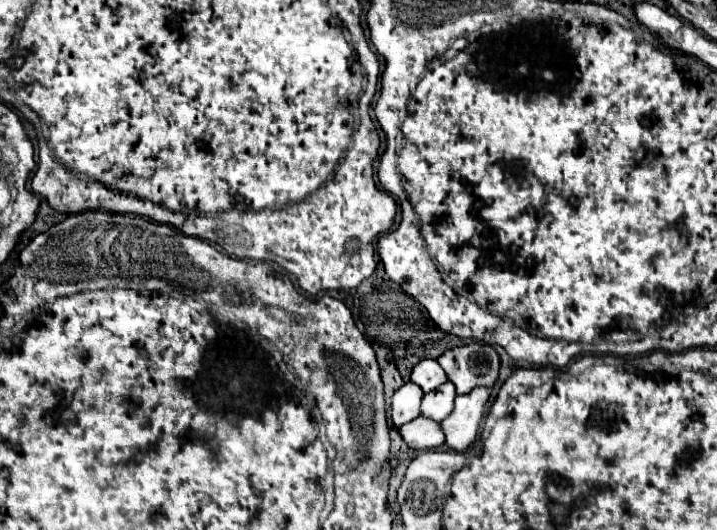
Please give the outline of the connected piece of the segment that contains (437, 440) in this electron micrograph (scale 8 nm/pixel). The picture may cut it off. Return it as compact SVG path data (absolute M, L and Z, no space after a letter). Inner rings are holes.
M415 418L413 422L407 422L405 426L399 428L401 438L405 440L405 444L413 450L431 450L431 448L439 448L445 440L441 426L435 420L429 418Z

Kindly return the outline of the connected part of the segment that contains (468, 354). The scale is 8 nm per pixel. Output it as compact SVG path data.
M469 344L445 352L439 360L447 380L453 382L457 394L467 394L473 388L491 388L499 374L499 356L487 344Z

